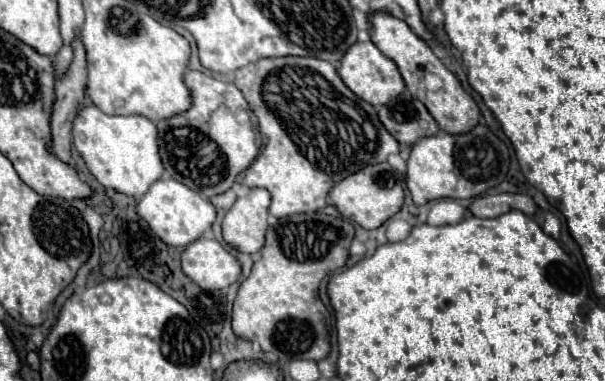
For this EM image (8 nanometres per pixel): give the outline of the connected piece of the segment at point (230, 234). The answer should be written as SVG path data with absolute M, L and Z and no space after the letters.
M253 187L249 195L239 197L221 223L225 243L241 253L257 253L265 243L269 203L269 191L261 187Z

